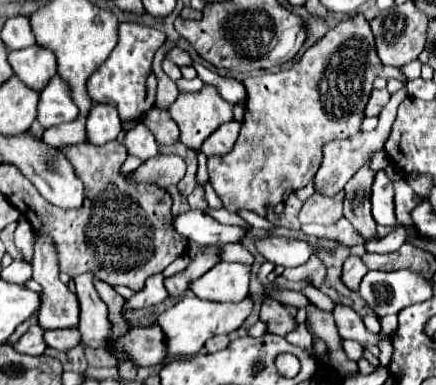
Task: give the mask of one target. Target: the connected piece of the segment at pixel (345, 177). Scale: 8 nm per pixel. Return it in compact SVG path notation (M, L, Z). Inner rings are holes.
M406 86L400 88L398 92L394 92L390 96L390 102L384 106L384 110L380 112L378 116L378 126L372 130L372 132L364 132L364 134L354 134L352 138L346 138L346 140L332 140L324 146L324 158L322 158L322 164L314 176L314 186L316 186L316 192L318 194L324 194L324 196L336 196L344 186L346 182L352 178L352 174L356 174L356 170L360 170L360 166L364 166L364 162L368 162L368 158L372 158L378 148L382 150L384 148L384 140L388 138L390 134L390 126L396 118L396 108L398 104L408 96L406 92Z

